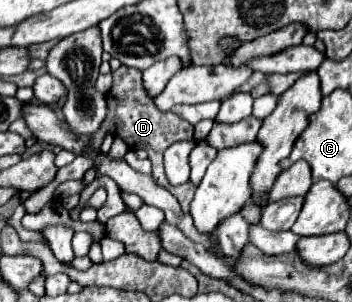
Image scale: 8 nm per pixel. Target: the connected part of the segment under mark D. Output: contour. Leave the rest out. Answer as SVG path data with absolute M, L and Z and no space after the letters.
M122 65L120 69L112 71L112 79L114 79L112 89L110 89L108 95L106 95L108 113L106 113L106 119L102 121L100 129L98 129L98 131L92 135L92 139L90 139L90 153L82 153L82 155L76 157L70 165L58 169L56 181L54 181L52 185L46 185L44 189L34 191L34 193L26 199L26 203L24 203L26 213L38 213L38 211L44 207L44 203L48 203L48 199L52 199L52 193L54 193L54 189L56 189L60 183L64 183L64 181L68 181L68 179L82 179L84 173L92 167L94 157L100 153L100 145L102 145L106 133L124 139L130 149L144 149L144 151L148 153L148 159L152 161L152 169L154 169L154 171L152 171L152 177L154 177L154 181L156 181L158 185L166 187L166 189L178 199L178 203L182 205L182 211L188 213L190 201L192 201L192 197L194 197L194 193L196 193L196 185L189 180L188 183L184 183L184 185L172 187L172 185L168 183L166 175L164 175L162 153L168 149L168 145L172 145L172 143L176 143L176 141L194 141L194 127L192 127L188 121L184 121L182 117L178 117L176 113L172 113L172 111L160 111L160 109L154 105L154 99L152 99L152 97L146 93L146 89L144 89L142 71L140 71L140 69L132 69L132 67L124 67L124 65Z

